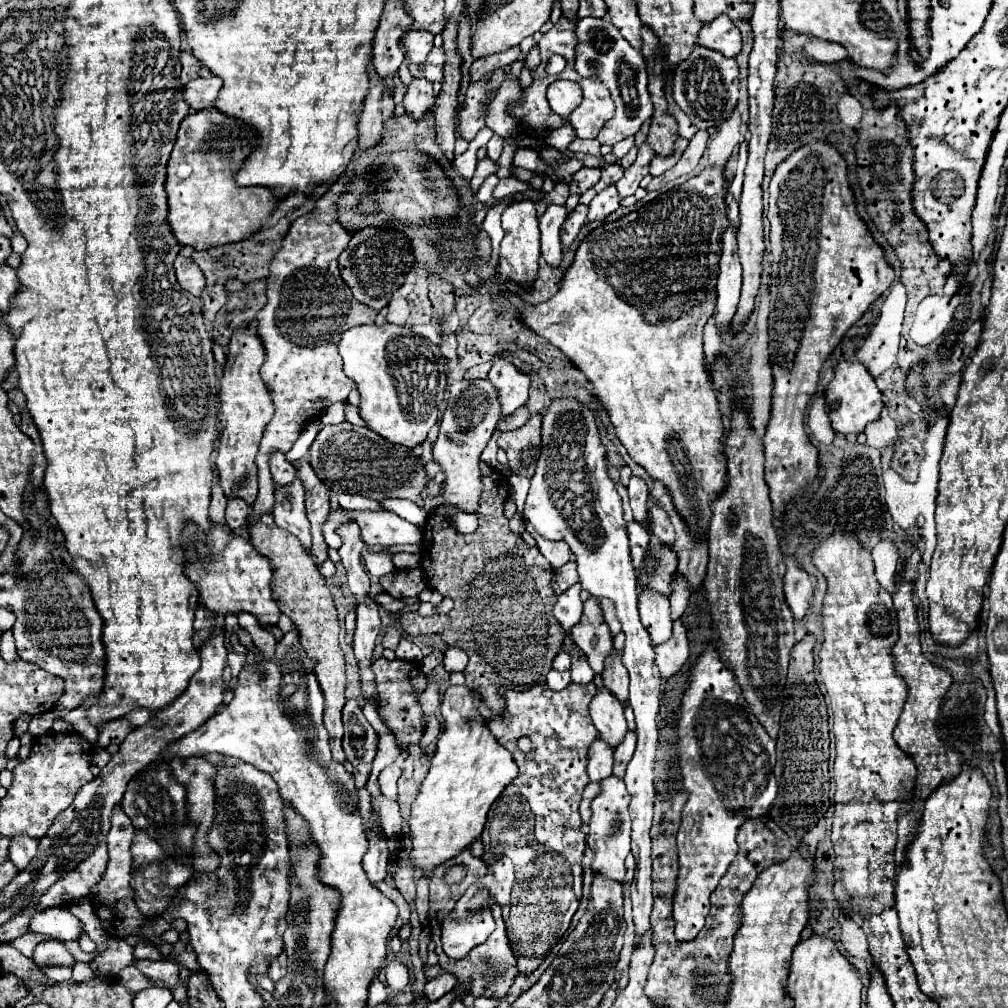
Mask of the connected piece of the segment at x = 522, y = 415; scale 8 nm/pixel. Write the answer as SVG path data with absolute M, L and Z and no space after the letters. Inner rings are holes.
M520 407L518 411L514 411L514 413L510 415L510 419L504 419L504 421L500 421L500 423L498 423L498 429L500 429L500 425L504 427L504 431L518 429L518 427L522 427L522 425L524 425L528 419L530 419L530 413L528 413L528 409L526 409L526 407Z

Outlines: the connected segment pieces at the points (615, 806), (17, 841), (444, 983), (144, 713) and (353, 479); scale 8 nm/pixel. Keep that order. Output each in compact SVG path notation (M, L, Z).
M610 775L606 779L600 781L600 793L592 799L592 817L590 817L590 833L588 833L588 847L594 849L596 857L592 863L592 869L596 873L608 875L614 881L624 879L624 859L630 853L630 813L628 813L628 805L630 805L630 795L626 791L624 779Z
M16 835L12 837L10 843L10 861L18 867L18 871L24 871L28 867L28 863L34 859L36 855L36 847L38 841L32 837L24 837L24 835Z
M440 971L438 977L434 977L434 979L430 979L430 981L426 983L424 995L426 995L430 1001L436 1001L436 999L440 999L444 993L452 991L456 985L458 985L458 977L456 977L456 975L452 975L450 971Z
M138 707L138 709L130 711L128 715L124 715L124 719L126 719L132 727L142 727L142 725L146 725L146 723L152 719L152 711L150 711L150 709L144 709L144 707Z
M340 423L340 425L324 425L314 439L310 447L310 465L314 473L322 479L322 483L328 487L330 493L358 493L362 497L374 499L374 501L386 501L386 499L410 499L418 503L422 499L422 491L428 487L428 473L422 463L422 457L416 457L408 453L406 447L388 443L384 437L374 433L368 427L356 427L352 423Z

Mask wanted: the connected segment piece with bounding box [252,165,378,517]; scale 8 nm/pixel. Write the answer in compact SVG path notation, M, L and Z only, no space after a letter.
M348 165L346 173L344 173L344 179L340 179L336 185L332 185L330 191L316 201L312 211L300 215L292 223L288 235L284 237L280 253L272 259L272 265L270 265L268 289L266 289L268 303L264 305L262 311L258 311L256 319L258 319L260 339L264 341L266 355L268 355L262 369L260 369L260 375L262 375L264 383L266 383L270 395L272 395L276 413L274 413L272 421L266 425L264 437L260 441L260 451L258 451L258 457L256 457L260 491L258 491L256 503L252 505L252 517L258 517L264 511L272 511L272 505L274 505L274 481L272 481L272 475L270 475L270 469L268 469L270 453L272 451L288 451L294 445L294 441L300 437L302 427L308 421L312 421L314 417L320 417L322 409L330 407L332 403L346 401L348 393L356 387L356 383L350 377L346 377L344 371L342 371L342 357L338 353L340 335L346 329L354 327L354 325L374 323L374 319L378 315L376 309L370 309L368 305L352 301L354 297L352 297L348 285L344 285L344 281L340 277L340 269L338 269L338 255L346 249L346 245L350 241L350 235L346 233L346 229L336 229L334 205L336 205L336 197L346 189L344 185L346 185L348 177L352 177L352 175L356 175L354 165Z

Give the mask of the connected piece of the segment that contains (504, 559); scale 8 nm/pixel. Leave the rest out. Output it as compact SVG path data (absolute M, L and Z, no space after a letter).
M480 461L480 471L482 471L484 487L480 495L480 505L476 509L476 517L480 523L478 529L470 535L458 533L452 523L452 513L458 509L448 503L440 503L432 511L424 527L424 541L422 541L424 575L434 591L454 601L454 609L448 615L434 615L434 617L420 617L418 613L402 613L400 623L408 635L440 633L448 645L464 649L468 653L468 665L464 669L466 687L478 691L484 699L484 705L494 715L500 715L504 713L506 707L506 699L500 693L500 689L520 691L546 683L546 675L552 669L552 661L562 651L564 629L560 629L560 623L552 615L552 607L556 603L556 593L550 587L550 579L554 573L552 565L538 551L538 547L530 547L520 535L508 529L508 519L504 517L504 501L508 499L508 477L492 469L484 461Z

